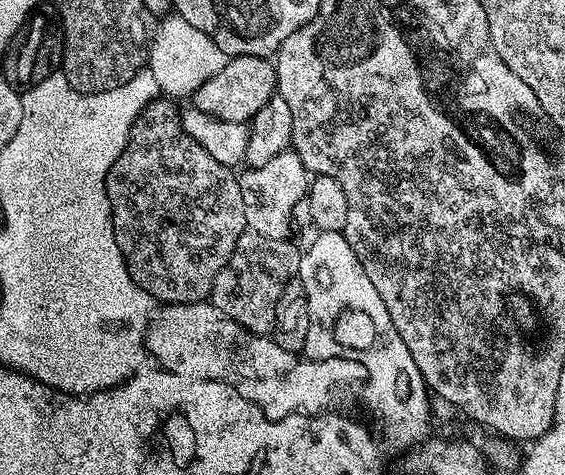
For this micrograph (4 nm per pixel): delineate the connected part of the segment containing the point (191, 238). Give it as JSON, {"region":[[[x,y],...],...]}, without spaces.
{"region":[[[158,97],[144,107],[141,116],[135,121],[133,131],[129,134],[129,143],[117,156],[107,173],[107,197],[113,214],[113,232],[115,241],[119,245],[119,253],[123,253],[123,261],[131,273],[131,277],[142,287],[148,295],[158,304],[170,303],[203,303],[212,296],[215,277],[219,277],[219,269],[227,265],[231,253],[235,253],[235,245],[239,237],[247,228],[245,226],[245,210],[243,209],[243,193],[238,172],[232,167],[223,165],[199,145],[199,141],[192,139],[183,129],[181,124],[181,111],[176,107],[174,100],[169,97]]]}

